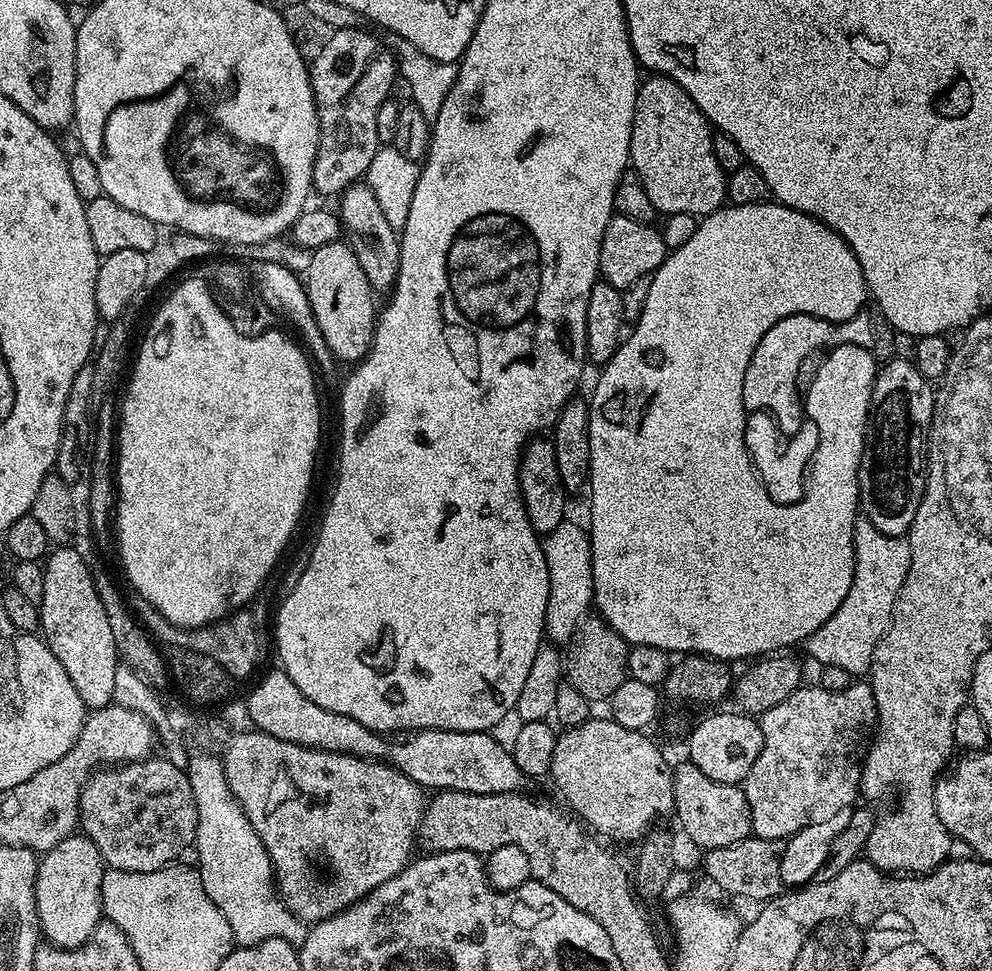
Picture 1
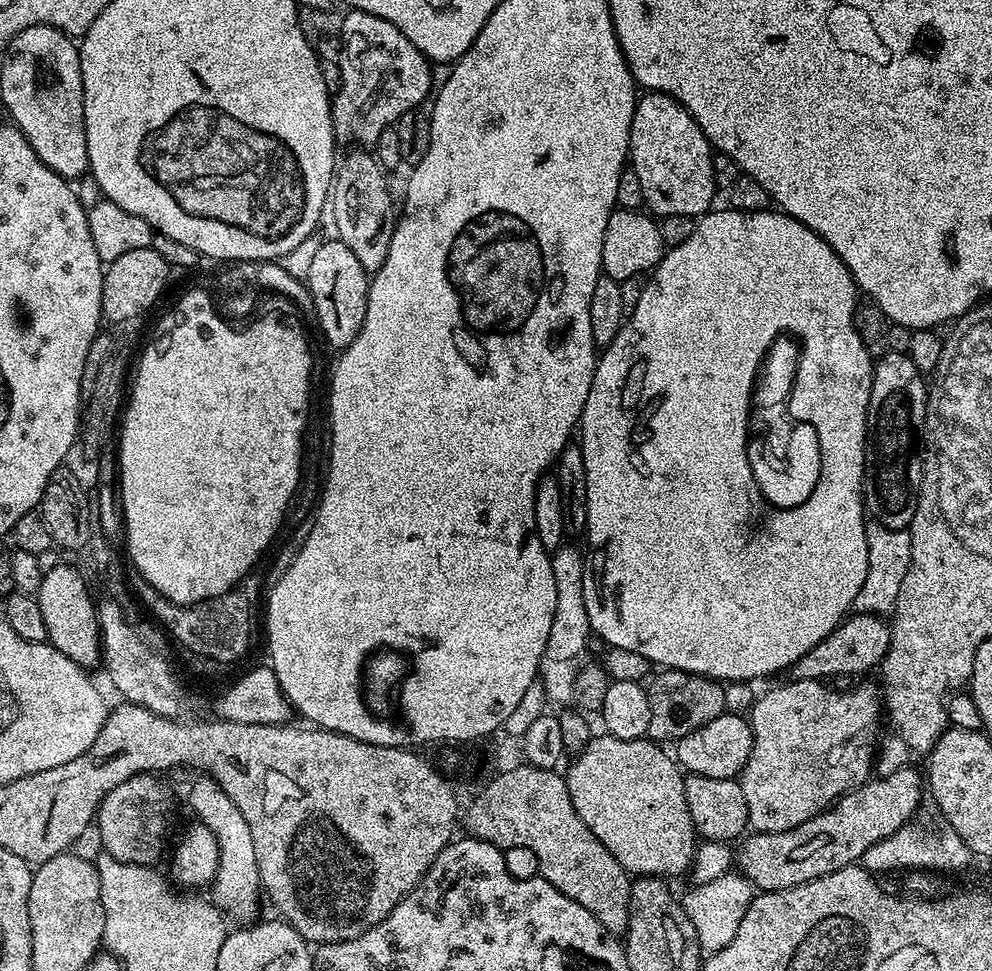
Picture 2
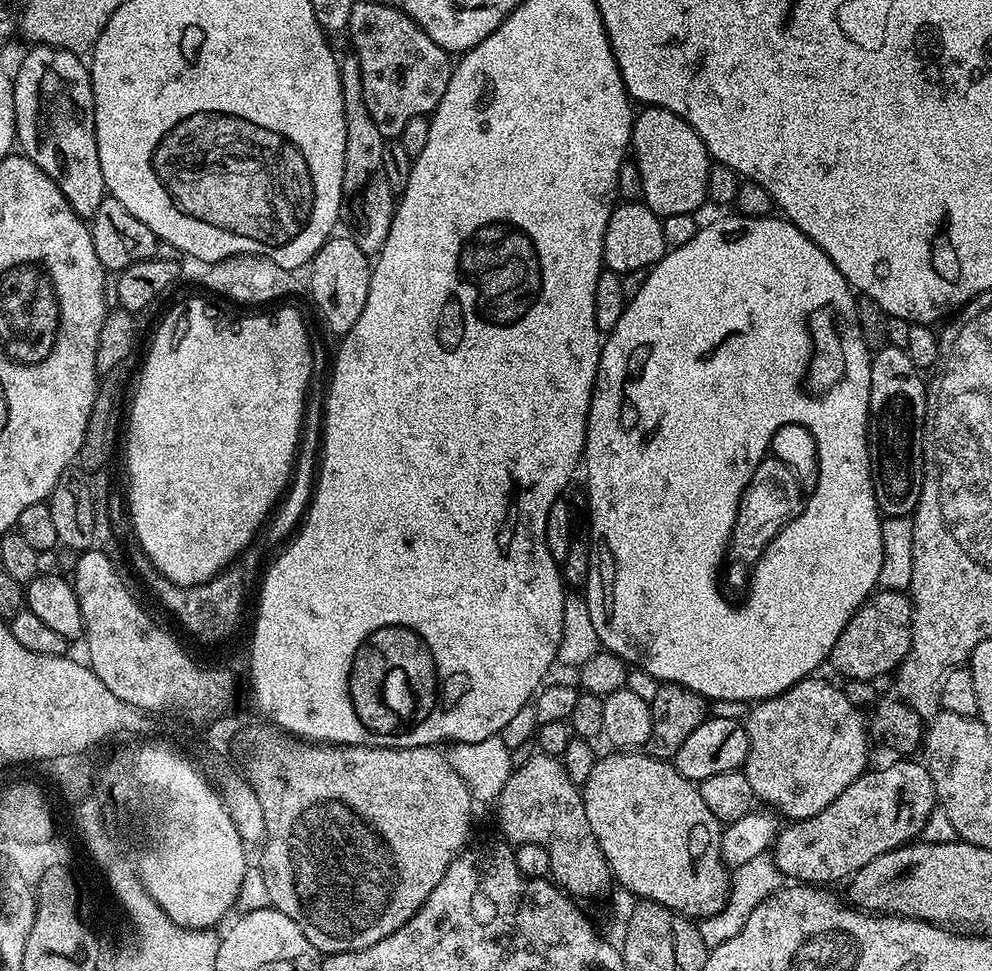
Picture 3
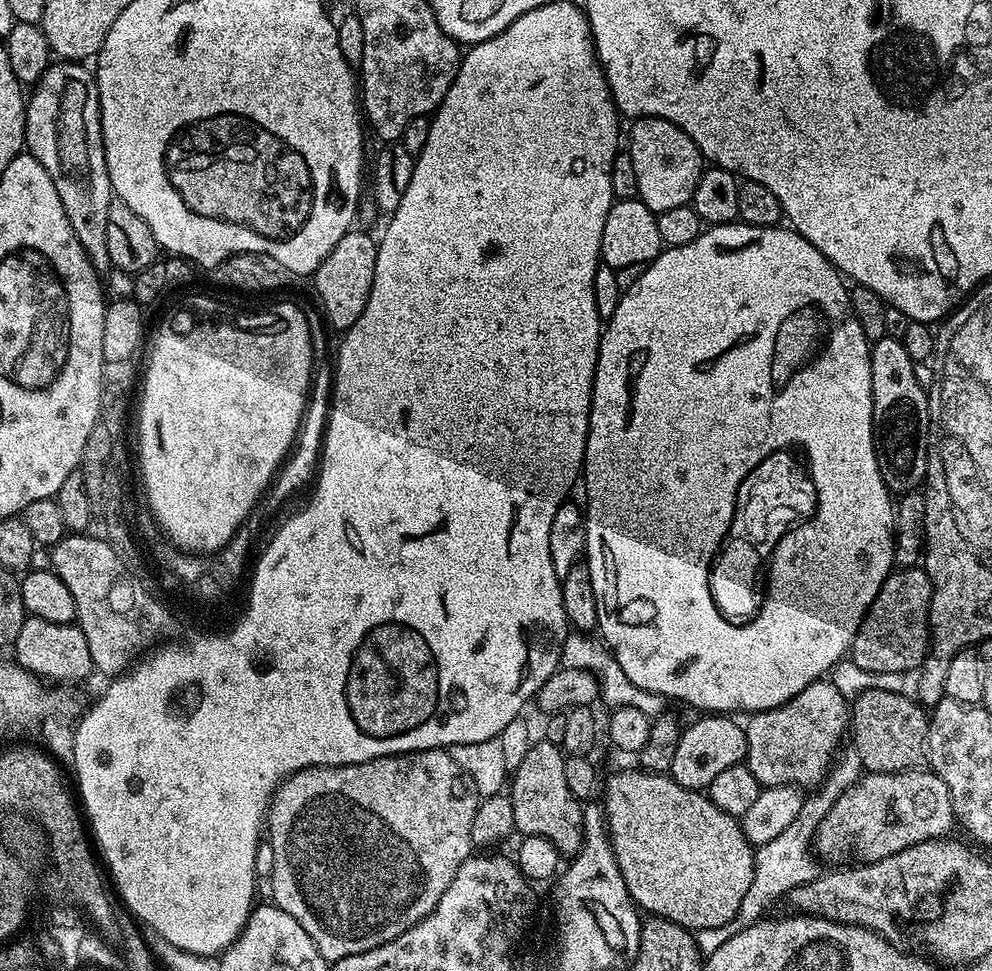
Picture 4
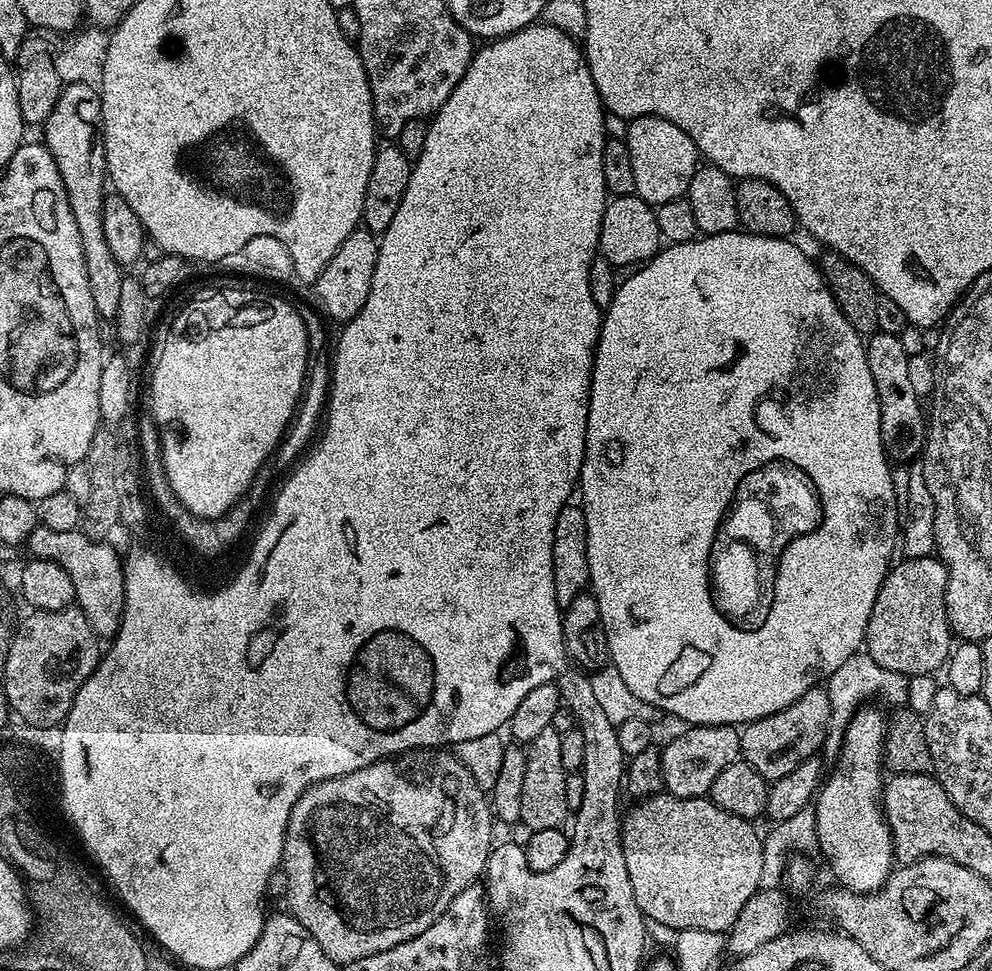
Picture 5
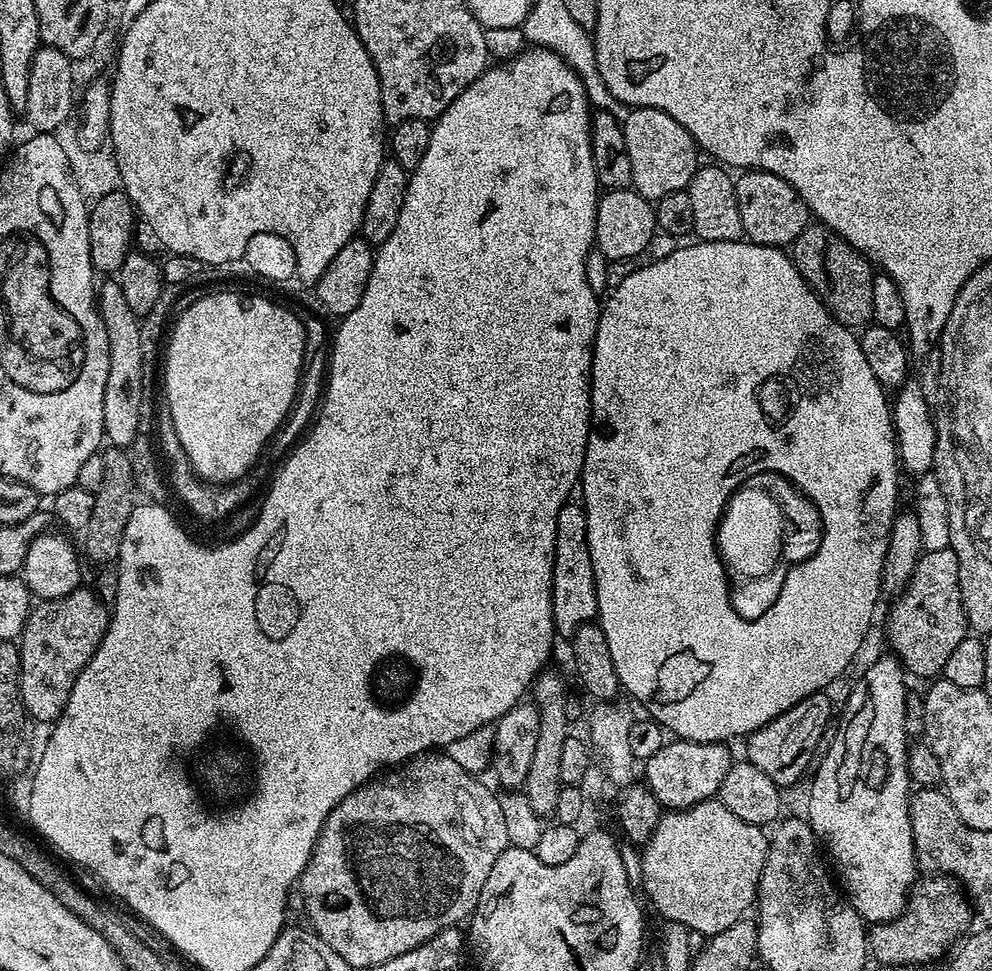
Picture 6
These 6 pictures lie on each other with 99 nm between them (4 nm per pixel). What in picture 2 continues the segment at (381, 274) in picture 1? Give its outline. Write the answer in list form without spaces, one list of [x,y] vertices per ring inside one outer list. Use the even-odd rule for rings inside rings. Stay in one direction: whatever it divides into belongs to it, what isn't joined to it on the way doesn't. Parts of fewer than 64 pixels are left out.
[[[352,150],[348,157],[339,161],[334,173],[334,183],[330,193],[330,216],[336,223],[335,235],[354,250],[354,258],[362,262],[362,266],[369,274],[374,274],[386,262],[386,254],[390,254],[390,238],[396,229],[397,209],[392,209],[392,192],[388,189],[386,169],[383,168],[375,155],[368,150]]]

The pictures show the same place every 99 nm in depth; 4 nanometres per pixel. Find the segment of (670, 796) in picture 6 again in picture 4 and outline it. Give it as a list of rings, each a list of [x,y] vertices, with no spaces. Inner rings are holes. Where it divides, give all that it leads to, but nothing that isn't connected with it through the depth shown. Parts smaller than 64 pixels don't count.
[[[704,714],[692,725],[685,727],[680,734],[678,751],[674,754],[674,766],[670,773],[673,780],[682,786],[707,790],[710,782],[727,770],[729,766],[741,763],[748,755],[746,728],[739,719],[728,714]]]

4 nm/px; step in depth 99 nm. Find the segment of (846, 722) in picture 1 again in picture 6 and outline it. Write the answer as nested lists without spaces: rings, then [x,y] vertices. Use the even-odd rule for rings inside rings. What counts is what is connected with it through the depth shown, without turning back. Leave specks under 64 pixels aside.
[[[823,691],[802,698],[802,702],[790,706],[790,710],[778,714],[778,718],[774,718],[769,724],[762,726],[757,732],[747,737],[747,763],[758,766],[758,770],[762,770],[766,778],[770,778],[781,786],[798,783],[803,778],[804,771],[806,771],[805,776],[809,771],[817,755],[818,738],[821,737],[827,720],[834,714],[828,695],[827,691]]]

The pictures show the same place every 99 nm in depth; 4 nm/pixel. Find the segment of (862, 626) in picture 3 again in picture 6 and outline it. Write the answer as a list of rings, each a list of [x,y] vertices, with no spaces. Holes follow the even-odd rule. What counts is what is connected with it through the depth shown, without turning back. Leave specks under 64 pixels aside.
[[[949,546],[942,549],[940,552],[924,552],[921,555],[920,561],[914,566],[914,574],[912,580],[908,583],[908,587],[895,597],[891,601],[892,609],[888,612],[888,644],[891,651],[894,653],[897,660],[904,665],[905,673],[911,674],[912,672],[916,676],[928,676],[927,678],[936,678],[943,673],[946,661],[950,659],[950,654],[958,647],[958,642],[962,642],[964,637],[969,635],[970,629],[968,627],[968,619],[964,613],[964,607],[962,606],[962,590],[960,589],[960,583],[958,582],[958,554],[954,554],[954,550]]]

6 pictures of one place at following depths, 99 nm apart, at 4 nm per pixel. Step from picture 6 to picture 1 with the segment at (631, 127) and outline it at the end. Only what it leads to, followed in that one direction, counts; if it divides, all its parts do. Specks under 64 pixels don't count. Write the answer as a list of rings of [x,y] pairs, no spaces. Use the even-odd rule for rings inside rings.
[[[652,74],[641,83],[639,92],[636,93],[636,109],[634,110],[634,122],[632,123],[632,137],[630,138],[630,168],[642,187],[646,190],[646,195],[650,198],[650,202],[654,202],[657,213],[673,216],[674,214],[690,214],[697,218],[708,216],[711,212],[721,207],[726,200],[726,174],[718,166],[718,158],[714,158],[712,153],[712,138],[714,132],[710,127],[707,118],[702,114],[702,110],[698,110],[698,106],[690,98],[690,94],[686,94],[686,90],[682,90],[682,86],[678,86],[678,82],[674,82],[668,76]]]

